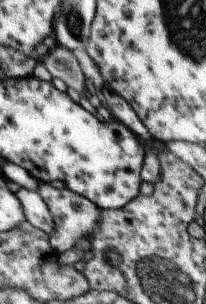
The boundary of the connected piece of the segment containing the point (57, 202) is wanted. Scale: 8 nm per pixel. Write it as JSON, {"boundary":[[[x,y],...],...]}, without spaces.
{"boundary":[[[38,183],[38,196],[48,207],[53,222],[49,234],[49,245],[57,253],[70,250],[80,239],[88,238],[98,228],[102,209],[98,208],[93,202],[66,187],[54,188],[54,186],[50,186],[50,183]]]}

